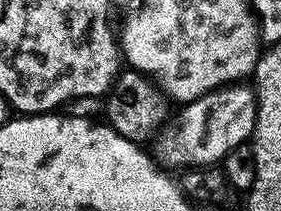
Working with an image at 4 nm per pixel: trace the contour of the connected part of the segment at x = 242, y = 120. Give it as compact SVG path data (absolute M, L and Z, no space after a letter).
M236 83L226 88L213 90L205 94L196 101L190 101L184 104L179 110L179 118L175 122L164 124L159 129L157 136L154 138L155 149L153 148L153 157L164 170L179 169L186 171L200 167L215 167L222 162L223 157L233 147L245 145L250 142L251 133L255 130L255 90L246 84Z

